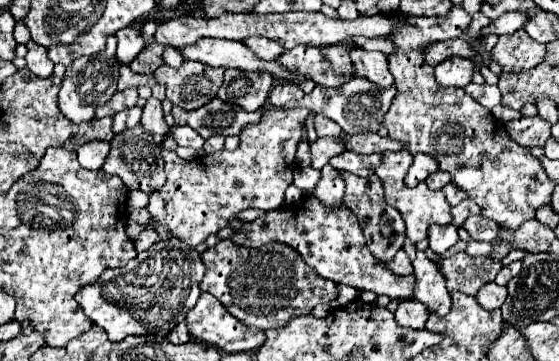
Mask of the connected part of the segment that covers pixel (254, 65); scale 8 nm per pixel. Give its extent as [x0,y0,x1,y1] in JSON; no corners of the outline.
[178,39,298,81]

